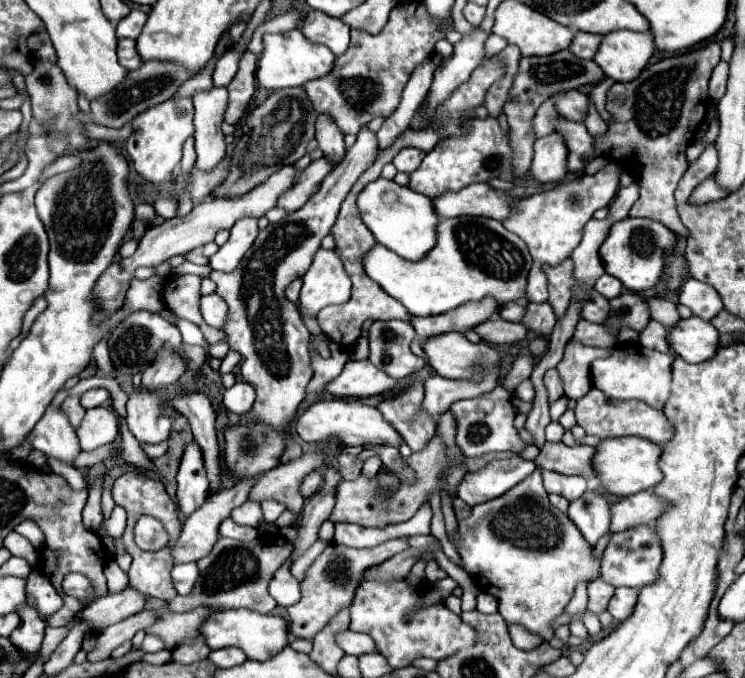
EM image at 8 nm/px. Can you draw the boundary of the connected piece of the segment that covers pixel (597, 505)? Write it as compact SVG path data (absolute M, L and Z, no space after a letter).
M586 490L580 498L572 500L568 506L568 516L576 522L578 530L592 546L610 530L610 502L600 492Z

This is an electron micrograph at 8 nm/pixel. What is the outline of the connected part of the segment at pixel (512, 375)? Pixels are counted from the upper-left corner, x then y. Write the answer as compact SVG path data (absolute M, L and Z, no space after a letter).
M516 356L514 364L512 364L512 370L508 372L502 386L506 386L506 390L512 394L520 382L530 378L532 366L534 366L534 356Z

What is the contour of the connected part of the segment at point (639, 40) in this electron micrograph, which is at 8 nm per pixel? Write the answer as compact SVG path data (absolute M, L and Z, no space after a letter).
M614 30L602 38L594 62L604 70L608 78L616 82L630 82L640 74L654 52L650 32Z

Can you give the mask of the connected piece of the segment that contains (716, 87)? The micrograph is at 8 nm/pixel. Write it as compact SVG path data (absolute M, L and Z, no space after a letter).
M721 60L713 69L709 80L709 96L714 102L718 102L724 96L728 81L729 64Z

